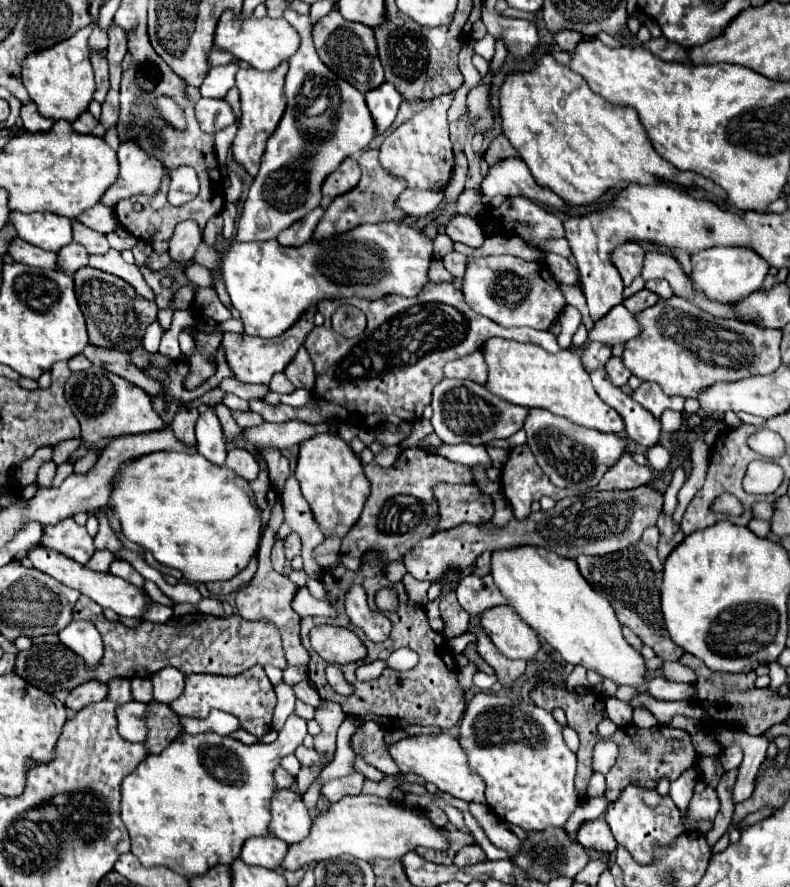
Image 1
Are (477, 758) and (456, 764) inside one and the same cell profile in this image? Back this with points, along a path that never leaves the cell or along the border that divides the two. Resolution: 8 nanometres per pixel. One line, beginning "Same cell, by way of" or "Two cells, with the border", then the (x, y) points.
Two cells, with the border (456, 734), (462, 751), (466, 754), (470, 771), (474, 775), (478, 775), (485, 783), (487, 804)

